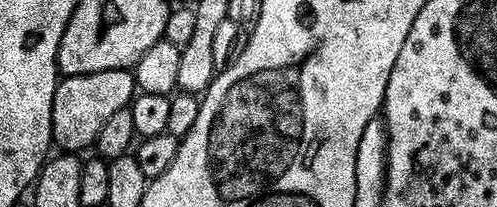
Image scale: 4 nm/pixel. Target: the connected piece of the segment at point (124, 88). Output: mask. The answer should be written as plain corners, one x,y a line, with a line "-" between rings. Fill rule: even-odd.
100,70
92,74
62,76
52,98
52,140
63,153
78,154
81,148
95,143
100,134
100,126
116,114
116,110
127,107
136,95
133,71

